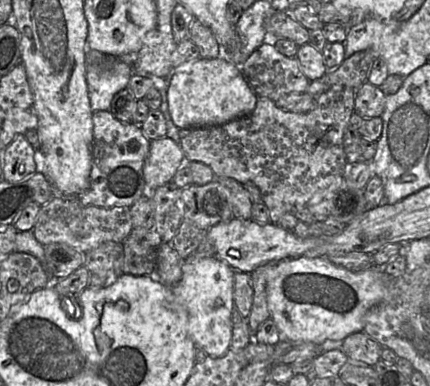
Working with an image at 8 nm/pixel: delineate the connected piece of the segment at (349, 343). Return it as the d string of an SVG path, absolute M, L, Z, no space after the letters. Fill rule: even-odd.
M365 332L348 335L338 346L351 362L373 367L381 359L382 346Z

